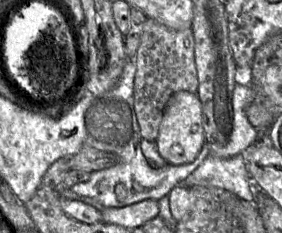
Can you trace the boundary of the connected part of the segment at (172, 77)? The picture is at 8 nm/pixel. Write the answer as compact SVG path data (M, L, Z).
M148 18L143 26L135 61L133 97L140 136L145 140L155 142L170 97L181 90L197 94L198 77L192 28L173 30Z

